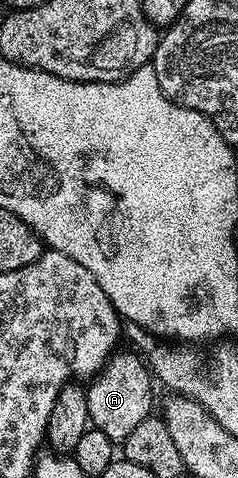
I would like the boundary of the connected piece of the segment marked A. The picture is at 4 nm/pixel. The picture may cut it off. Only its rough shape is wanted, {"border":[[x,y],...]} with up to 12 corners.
{"border":[[112,354],[86,387],[91,426],[116,444],[152,417],[151,371]]}

